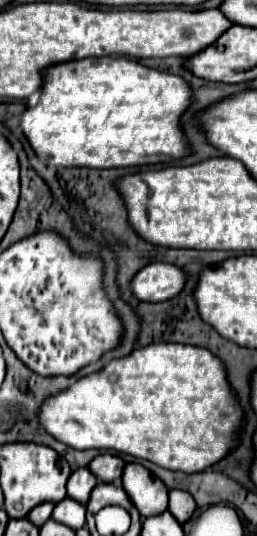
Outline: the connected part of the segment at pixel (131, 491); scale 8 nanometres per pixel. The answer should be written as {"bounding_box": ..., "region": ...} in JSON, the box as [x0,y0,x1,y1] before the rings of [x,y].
{"bounding_box":[123,464,167,518],"region":[[[127,464],[123,472],[123,488],[135,502],[143,518],[167,510],[167,486],[141,464]]]}

